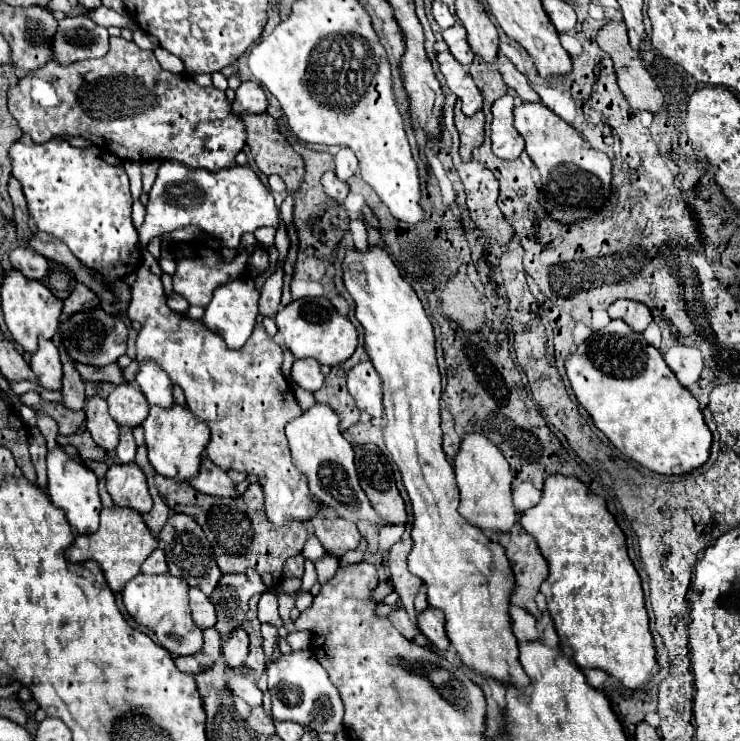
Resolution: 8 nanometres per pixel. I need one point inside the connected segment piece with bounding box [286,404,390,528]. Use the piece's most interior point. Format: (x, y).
(318, 450)

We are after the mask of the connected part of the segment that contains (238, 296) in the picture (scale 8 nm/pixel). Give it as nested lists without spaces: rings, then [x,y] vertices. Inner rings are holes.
[[[236,278],[236,280],[222,284],[214,290],[214,296],[212,296],[210,304],[206,306],[202,320],[212,332],[222,336],[222,340],[226,342],[226,346],[230,350],[240,350],[256,326],[258,298],[260,298],[260,292],[256,290],[252,278]]]

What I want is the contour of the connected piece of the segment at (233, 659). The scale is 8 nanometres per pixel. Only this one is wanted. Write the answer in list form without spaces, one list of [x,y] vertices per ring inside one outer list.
[[[238,628],[234,634],[230,634],[224,642],[222,648],[222,656],[226,660],[226,664],[238,668],[244,664],[246,656],[248,656],[248,636],[242,628]]]

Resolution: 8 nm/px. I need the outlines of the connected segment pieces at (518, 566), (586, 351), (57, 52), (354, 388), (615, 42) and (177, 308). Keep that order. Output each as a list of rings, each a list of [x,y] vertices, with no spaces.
[[[492,532],[490,538],[504,546],[510,566],[516,574],[516,590],[512,604],[528,610],[534,618],[540,618],[540,610],[534,602],[540,584],[548,576],[548,564],[538,550],[536,540],[526,532]]]
[[[612,320],[604,330],[594,332],[572,356],[568,356],[564,366],[578,402],[588,410],[596,428],[602,430],[630,460],[666,476],[688,474],[708,460],[712,432],[704,422],[696,398],[678,382],[660,350],[656,350],[640,332],[634,332],[626,322]]]
[[[72,16],[72,18],[62,18],[58,22],[58,30],[50,42],[52,48],[52,60],[66,66],[78,60],[88,60],[88,58],[100,58],[108,52],[108,30],[94,24],[88,16]]]
[[[370,360],[356,364],[348,372],[348,390],[360,412],[382,416],[382,380]]]
[[[610,22],[606,24],[600,32],[598,32],[598,44],[604,52],[610,54],[612,62],[614,62],[614,70],[618,74],[618,86],[620,90],[624,92],[628,104],[636,110],[646,110],[650,114],[658,114],[660,108],[662,108],[662,102],[664,102],[664,96],[658,88],[658,84],[654,82],[654,78],[648,74],[648,70],[642,66],[640,62],[640,56],[638,52],[632,50],[630,42],[628,42],[628,32],[626,32],[626,26],[624,22]]]
[[[172,292],[172,294],[168,296],[168,306],[170,306],[174,312],[186,312],[190,304],[188,304],[188,300],[184,300],[180,294]]]

